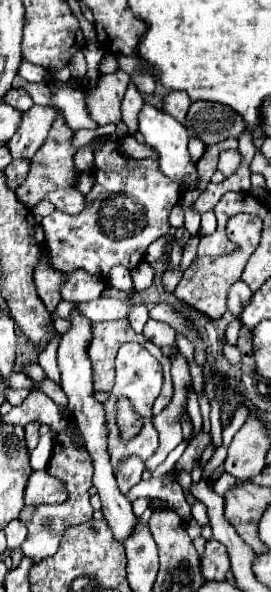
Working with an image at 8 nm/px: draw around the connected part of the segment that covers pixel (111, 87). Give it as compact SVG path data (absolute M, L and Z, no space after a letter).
M117 71L113 75L101 75L97 87L85 93L85 107L93 121L99 125L121 121L121 101L129 85L129 75Z

